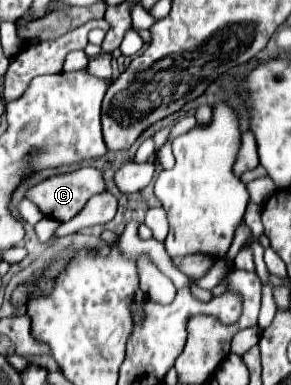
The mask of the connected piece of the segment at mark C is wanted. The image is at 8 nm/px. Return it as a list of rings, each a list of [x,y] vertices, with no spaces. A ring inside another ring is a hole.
[[[82,167],[78,171],[72,171],[72,173],[60,173],[60,175],[52,175],[44,181],[40,181],[38,185],[30,187],[26,191],[26,197],[50,219],[56,219],[56,221],[70,221],[74,215],[78,215],[86,201],[92,197],[92,195],[98,195],[98,193],[104,193],[106,191],[106,183],[104,183],[104,175],[94,169],[94,167]]]

